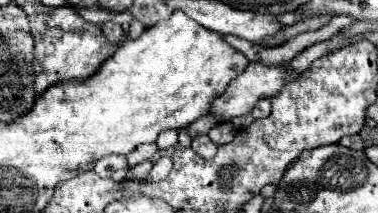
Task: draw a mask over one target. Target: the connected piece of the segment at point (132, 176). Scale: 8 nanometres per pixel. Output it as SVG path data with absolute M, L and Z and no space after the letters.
M146 160L137 166L130 166L127 170L126 179L133 181L143 181L146 180L152 166L154 164L154 160Z

